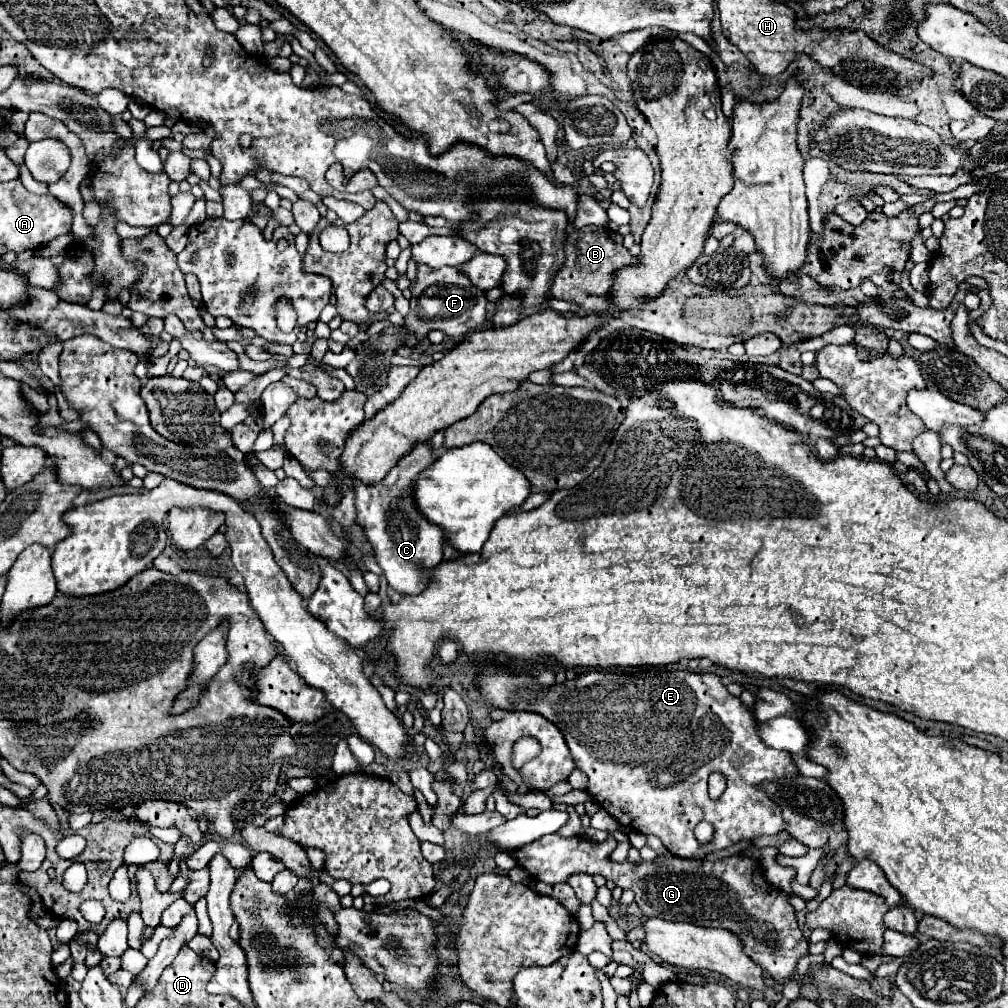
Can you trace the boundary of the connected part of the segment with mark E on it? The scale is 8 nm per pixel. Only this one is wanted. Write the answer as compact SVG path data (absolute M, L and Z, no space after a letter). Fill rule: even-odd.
M486 666L480 670L480 688L482 688L482 696L486 698L488 704L492 706L498 706L498 708L504 708L504 710L528 710L528 712L538 712L542 716L546 716L550 722L554 722L564 738L566 738L566 744L572 752L572 758L576 762L576 768L580 768L582 772L588 774L588 792L598 800L598 804L610 812L612 816L616 816L616 820L622 824L622 826L630 826L642 834L654 834L654 836L660 836L664 842L664 848L674 854L674 856L684 856L684 858L704 858L708 852L716 852L716 850L722 850L722 848L728 848L740 840L748 840L752 842L754 838L760 838L760 836L772 836L772 834L778 834L778 832L784 832L788 828L788 822L786 818L782 816L782 808L770 800L766 794L762 794L758 790L758 784L764 782L764 780L770 780L770 782L778 782L778 780L792 780L792 778L798 778L800 772L792 760L792 756L784 750L774 750L770 746L766 746L760 738L760 722L754 714L754 708L748 708L742 704L740 698L732 696L726 686L720 682L720 678L716 674L694 674L694 672L660 672L660 670L634 670L634 672L584 672L580 674L578 680L574 682L562 682L562 684L554 684L552 688L542 688L534 676L530 674L512 674L508 668L500 668L500 666ZM712 772L720 772L724 778L726 778L726 790L724 794L718 798L718 800L712 800L708 796L708 776ZM700 820L706 820L714 826L714 836L708 844L700 844L694 836L694 826L700 822Z

